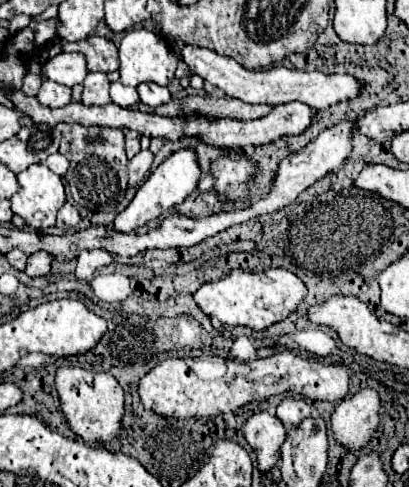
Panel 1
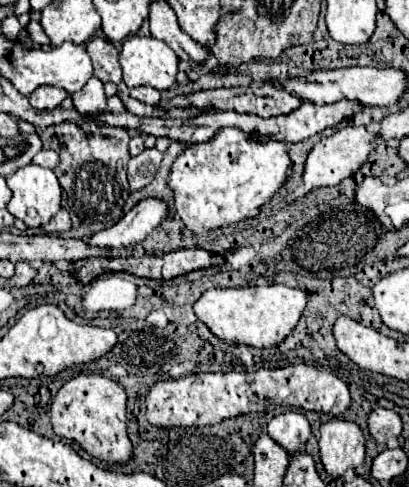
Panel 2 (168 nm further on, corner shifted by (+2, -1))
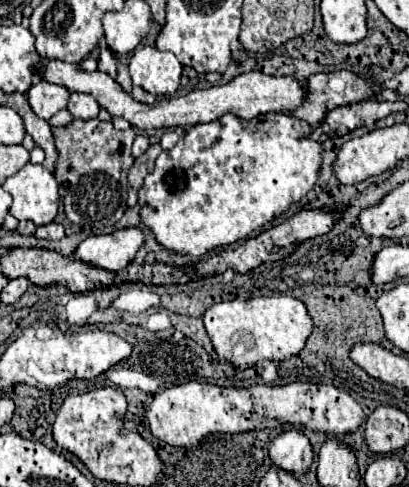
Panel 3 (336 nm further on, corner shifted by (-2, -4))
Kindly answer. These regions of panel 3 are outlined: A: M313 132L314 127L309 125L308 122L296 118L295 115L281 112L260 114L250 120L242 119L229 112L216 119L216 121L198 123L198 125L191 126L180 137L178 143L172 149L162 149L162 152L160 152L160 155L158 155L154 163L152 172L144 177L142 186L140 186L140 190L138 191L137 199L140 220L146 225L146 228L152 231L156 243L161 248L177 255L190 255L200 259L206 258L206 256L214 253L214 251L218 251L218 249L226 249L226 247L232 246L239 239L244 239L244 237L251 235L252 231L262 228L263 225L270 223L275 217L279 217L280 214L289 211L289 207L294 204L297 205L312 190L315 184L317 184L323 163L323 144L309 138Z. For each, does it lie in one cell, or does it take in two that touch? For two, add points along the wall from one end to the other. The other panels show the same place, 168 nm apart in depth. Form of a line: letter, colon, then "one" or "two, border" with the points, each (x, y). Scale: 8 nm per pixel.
A: one

